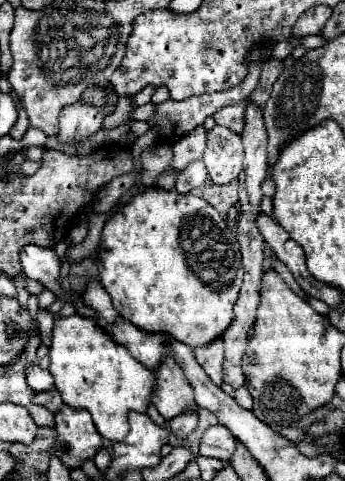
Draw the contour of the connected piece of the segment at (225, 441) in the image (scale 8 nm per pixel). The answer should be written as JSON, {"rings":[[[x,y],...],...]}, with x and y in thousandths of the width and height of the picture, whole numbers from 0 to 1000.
{"rings":[[[617,884],[606,888],[577,921],[577,942],[588,950],[623,950],[641,958],[664,958],[670,942],[681,942],[687,913],[675,900],[664,900],[646,884]]]}

